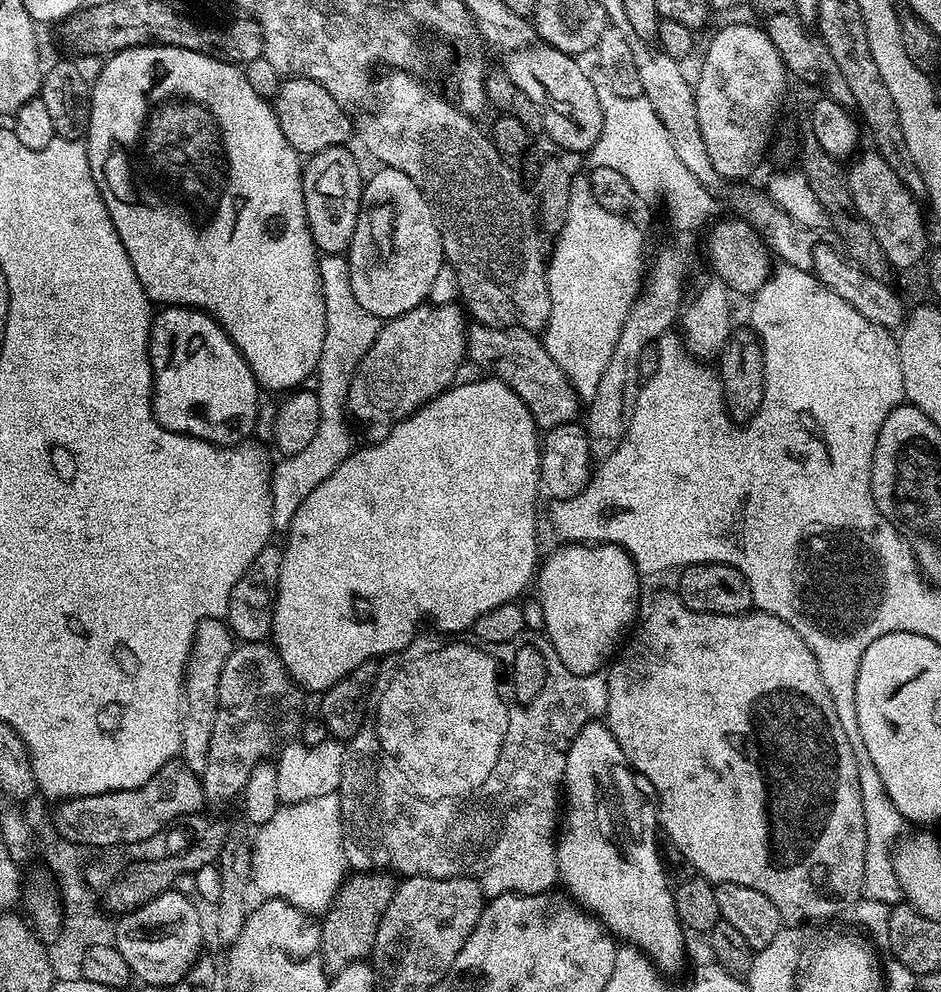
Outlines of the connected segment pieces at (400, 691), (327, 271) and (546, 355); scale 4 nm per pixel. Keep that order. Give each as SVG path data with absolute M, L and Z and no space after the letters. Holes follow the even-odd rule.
M424 634L417 635L415 641L404 647L403 655L424 656L424 665L420 668L420 676L428 684L400 684L396 677L396 667L401 657L389 654L379 661L378 671L374 676L374 699L370 704L370 715L360 725L355 736L347 741L344 749L344 765L342 766L342 782L340 783L340 823L344 826L344 858L349 869L357 873L395 874L400 878L410 876L429 876L430 878L454 878L455 876L469 876L480 884L485 897L494 896L533 896L539 892L549 891L558 880L556 870L556 846L554 837L558 832L558 805L562 800L562 781L564 767L568 757L568 748L574 737L579 734L582 726L591 718L605 711L608 703L608 682L600 672L592 672L588 676L579 676L566 666L557 663L549 671L544 685L529 700L518 700L512 695L511 682L498 678L502 670L501 661L486 660L483 650L470 646L468 638L444 638L439 644L436 640L427 640ZM480 664L488 664L484 672L488 672L488 692L476 692L476 688L456 688L456 676L464 680L472 680L472 676L480 676Z
M343 255L320 256L320 289L326 306L326 338L322 342L320 366L314 385L320 403L320 425L314 438L310 438L310 446L298 450L298 454L293 456L284 456L281 464L272 468L272 522L280 530L287 529L298 506L304 501L304 495L314 490L318 482L328 478L343 462L346 455L344 443L348 440L344 408L346 412L350 404L352 382L360 362L382 327L382 321L370 314L370 310L362 310L362 306L358 306L358 298L354 298L350 290L350 270Z
M476 326L471 329L468 338L468 350L467 355L470 357L470 360L473 360L476 364L489 364L490 367L493 368L495 379L501 380L505 386L507 386L510 390L514 390L514 394L518 394L518 398L528 407L528 412L532 415L532 419L536 421L537 425L541 429L549 430L551 428L556 428L560 424L571 424L573 421L577 419L576 415L581 415L582 412L582 404L580 408L580 403L582 403L582 397L579 392L577 392L575 385L572 384L572 381L569 379L567 373L560 368L558 362L556 361L555 355L550 351L549 345L547 343L544 344L540 341L541 337L537 335L535 332L531 332L530 330L526 330L525 328L485 328L483 326Z

